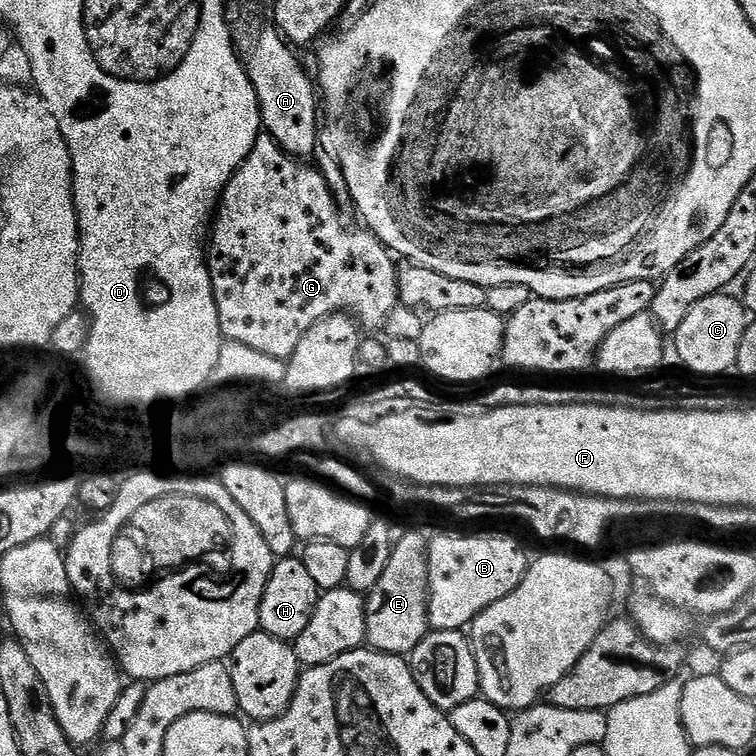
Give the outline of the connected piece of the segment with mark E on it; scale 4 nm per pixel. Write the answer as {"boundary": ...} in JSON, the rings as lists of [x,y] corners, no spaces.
{"boundary":[[[408,532],[392,545],[390,562],[386,562],[386,570],[382,578],[378,578],[374,590],[366,593],[366,632],[364,639],[367,647],[374,652],[385,652],[391,656],[411,657],[414,646],[422,642],[429,634],[428,626],[428,542],[429,537],[420,532]]]}

